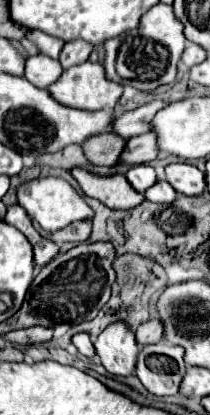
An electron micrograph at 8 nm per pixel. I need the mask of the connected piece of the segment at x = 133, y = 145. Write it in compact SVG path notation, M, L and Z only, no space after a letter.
M141 134L127 142L121 156L121 164L145 164L159 158L159 148L155 144L155 134Z

